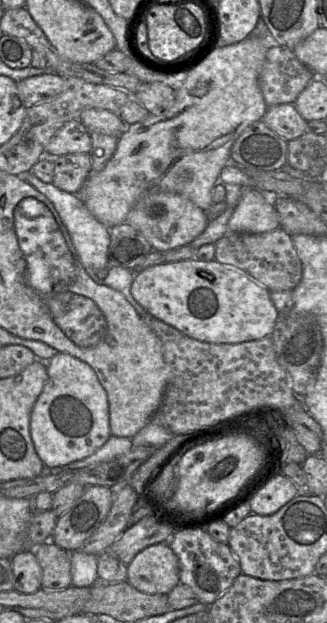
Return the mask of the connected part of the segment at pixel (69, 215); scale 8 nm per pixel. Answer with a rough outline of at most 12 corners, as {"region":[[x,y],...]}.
{"region":[[17,175],[53,204],[79,260],[97,283],[134,299],[135,272],[110,263],[110,231],[78,194],[44,183]]}

